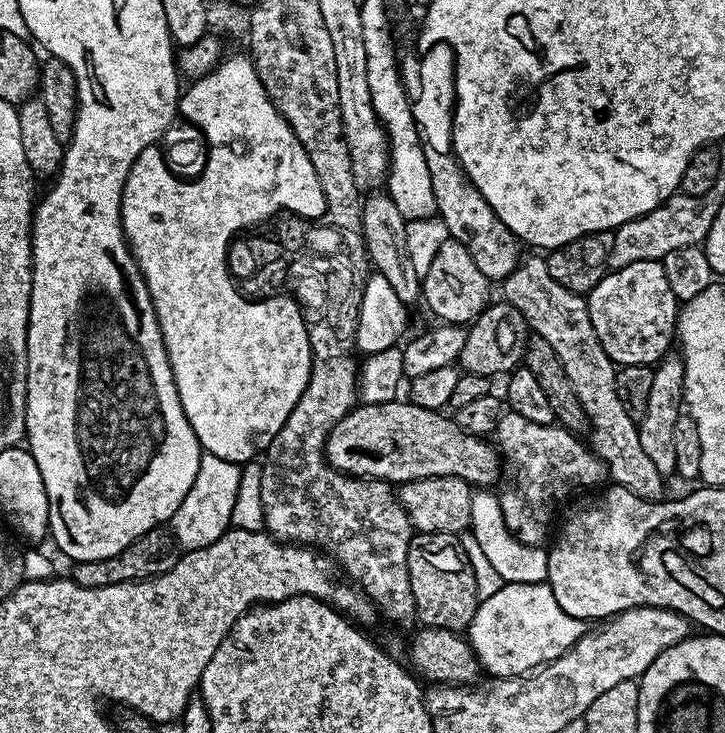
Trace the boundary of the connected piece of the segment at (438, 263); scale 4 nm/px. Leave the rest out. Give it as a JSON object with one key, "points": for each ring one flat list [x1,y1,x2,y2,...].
{"points":[[450,238,438,246,438,254,434,254,434,262,430,262,430,270,426,270,422,278,422,300,428,303,437,321,466,326,489,306,488,288,490,282,486,274,478,270,474,258,470,258,470,250]]}

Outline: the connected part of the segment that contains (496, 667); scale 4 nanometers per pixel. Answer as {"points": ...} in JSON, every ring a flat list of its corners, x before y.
{"points":[[471,531,459,533,460,544,474,570,476,597,479,600,472,625,466,633,481,669,492,678,523,676,541,664,558,658,567,648,581,640,585,621,566,614,554,598,554,590,545,583,503,583]]}

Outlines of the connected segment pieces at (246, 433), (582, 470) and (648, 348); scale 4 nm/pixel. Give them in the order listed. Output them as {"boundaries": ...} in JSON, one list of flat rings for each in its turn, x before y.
{"boundaries":[[[247,55,232,56,229,60,228,57,221,59,219,66,214,71,206,76,193,79,189,84,192,85,189,88,187,85,183,89,178,112,181,117,190,122,199,121,199,124,206,130,207,136,211,138,212,144,216,144,216,152,212,152,212,165,208,167,208,176,204,176,204,180,200,180,200,184,176,184,173,182,172,176,168,176,168,172,164,172,166,164,160,164,160,156,156,156,156,152,142,150,142,154,138,154,134,166,130,166,126,186,122,190,120,217,124,227,124,239,127,240,132,257,140,267,140,273,144,276,146,286,150,290,150,298,154,302,158,326,162,330,162,342,166,346,166,354,170,362,170,370,174,374,182,410,198,438,201,449,218,458,226,458,226,462,234,462,243,466,255,461,272,445,278,430,282,430,286,418,290,418,294,406,298,406,298,398,302,398,302,390,306,390,306,382,310,378,312,347,308,341,309,328,300,328,300,319,302,318,295,312,296,307,293,303,287,303,285,300,272,300,272,304,244,304,244,300,236,300,232,288,228,288,228,276,224,276,224,240,228,240,228,232,232,232,232,228,240,228,241,222,261,220,264,217,264,212,273,212,280,209,281,206,295,212,309,212,315,220,320,220,327,213,328,207,324,203,318,174,314,174,314,166,311,164,302,142,298,142,294,130,290,130,286,118,282,118,280,111,276,109,274,102,266,94,256,73,256,66]],[[508,410,495,421,495,436,495,447,507,471,508,468,512,471,512,481,498,492,502,518,509,531,522,543,543,545,549,539,548,527,556,516,556,507,579,488,592,490,605,483,603,462,585,441,583,444,567,428,555,423,530,422,522,418,522,414]],[[646,260,634,262,616,271,609,271,587,293,590,322,594,322,594,330,598,334,598,342,602,342,602,350,612,359,613,364,623,366,626,364,655,365,668,355,674,344,676,336,676,318,678,315,678,301,670,290,666,278,666,270,659,260]]]}

